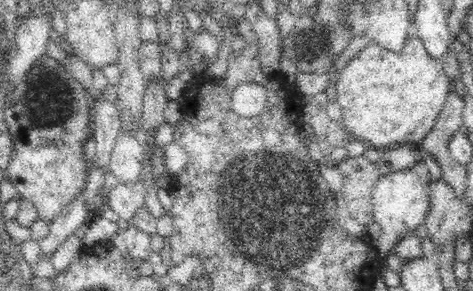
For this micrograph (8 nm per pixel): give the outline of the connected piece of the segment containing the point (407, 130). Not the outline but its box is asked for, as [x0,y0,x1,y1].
[333,32,451,149]

